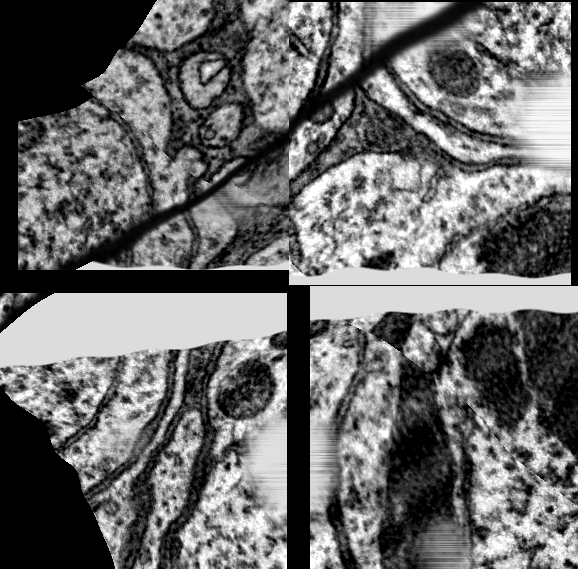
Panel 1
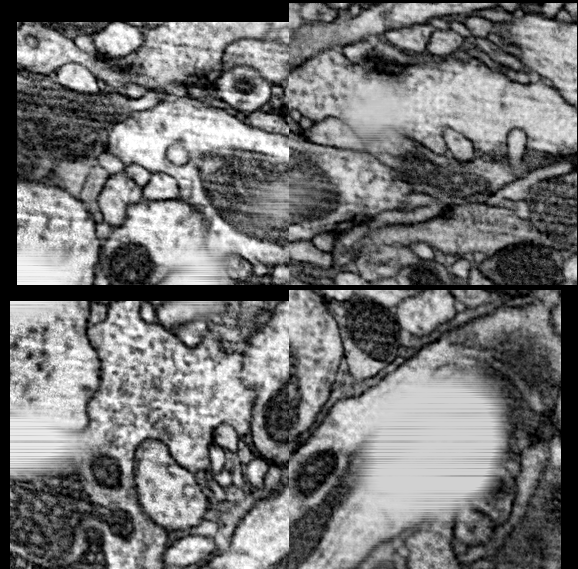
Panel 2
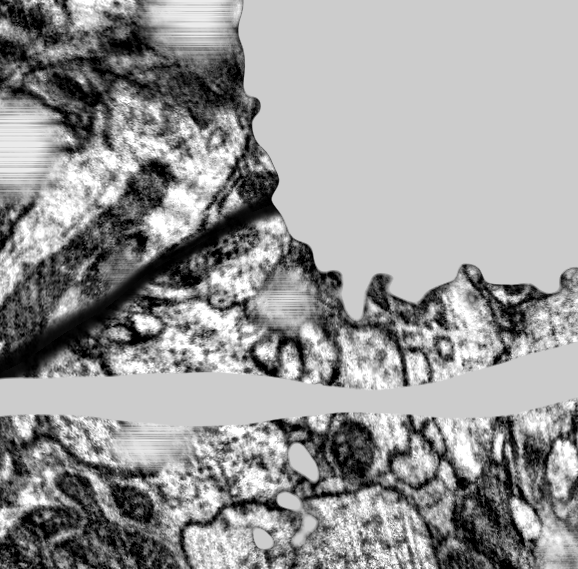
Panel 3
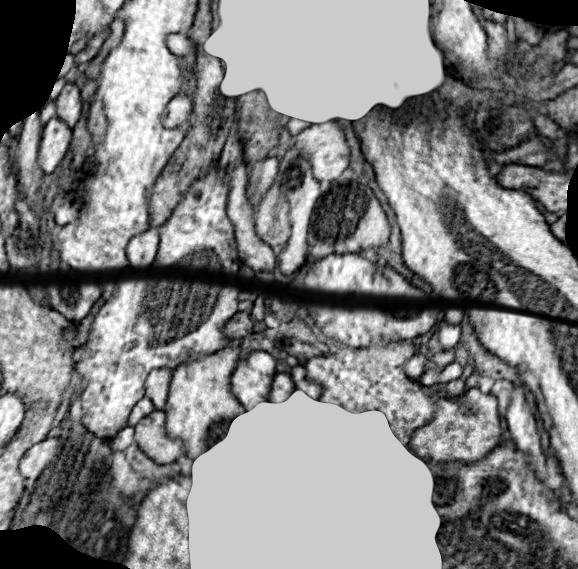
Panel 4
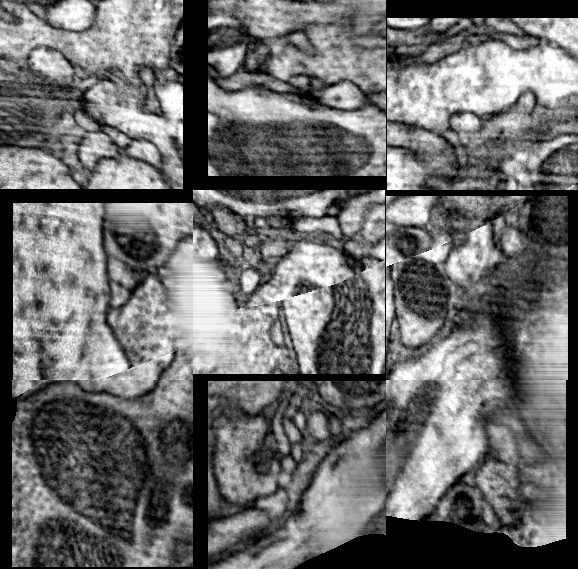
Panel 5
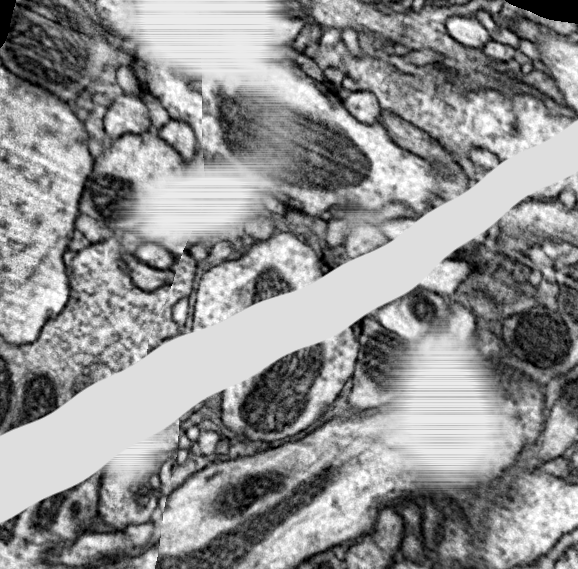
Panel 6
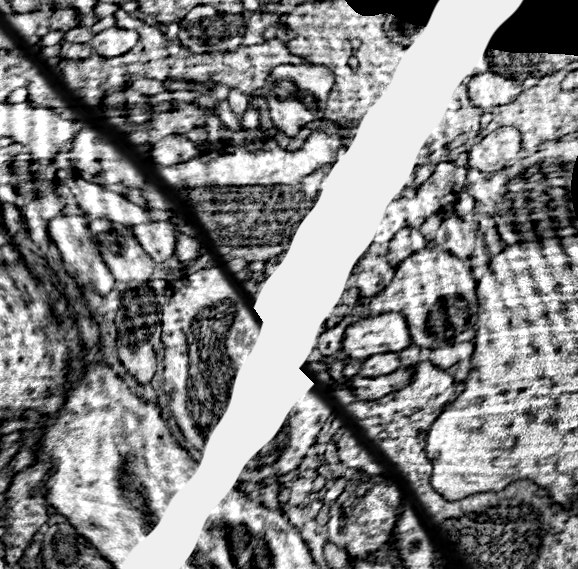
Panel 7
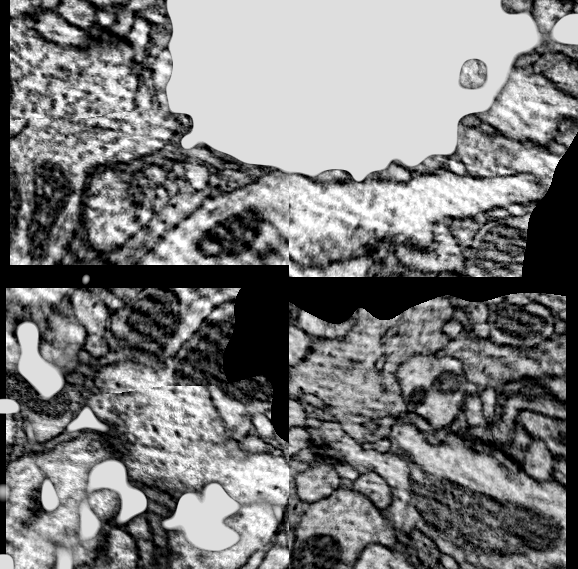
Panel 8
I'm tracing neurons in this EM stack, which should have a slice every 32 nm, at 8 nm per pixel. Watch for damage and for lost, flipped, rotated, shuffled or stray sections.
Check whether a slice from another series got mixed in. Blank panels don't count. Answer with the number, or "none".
1

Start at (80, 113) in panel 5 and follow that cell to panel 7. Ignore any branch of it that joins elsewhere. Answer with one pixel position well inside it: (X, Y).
(464, 204)

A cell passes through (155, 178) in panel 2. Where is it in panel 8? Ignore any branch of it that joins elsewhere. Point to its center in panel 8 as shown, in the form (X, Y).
(370, 484)

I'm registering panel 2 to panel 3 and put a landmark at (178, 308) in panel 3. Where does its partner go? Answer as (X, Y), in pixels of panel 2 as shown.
(242, 414)

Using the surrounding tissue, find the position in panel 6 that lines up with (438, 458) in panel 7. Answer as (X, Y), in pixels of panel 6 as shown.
(44, 316)

